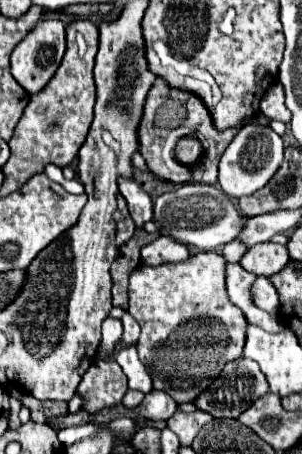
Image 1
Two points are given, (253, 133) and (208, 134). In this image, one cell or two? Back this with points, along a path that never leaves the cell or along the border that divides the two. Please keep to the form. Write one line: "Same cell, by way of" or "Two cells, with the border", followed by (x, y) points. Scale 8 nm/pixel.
Two cells, with the border (217, 185), (220, 157), (224, 154), (226, 147), (232, 142), (232, 139), (238, 134), (238, 131), (242, 129), (243, 124)

